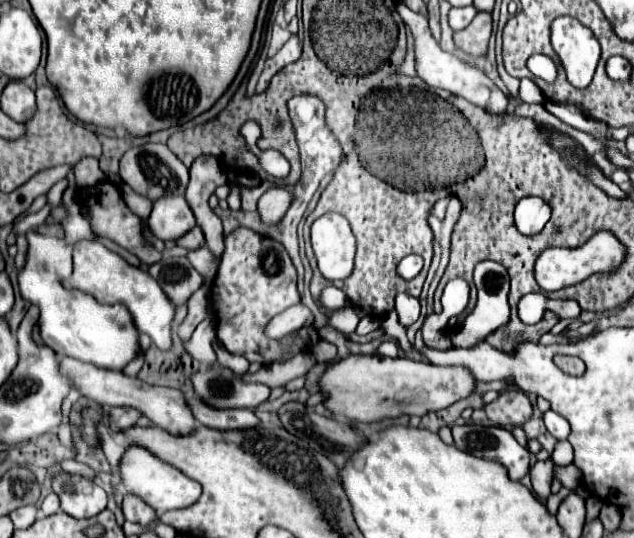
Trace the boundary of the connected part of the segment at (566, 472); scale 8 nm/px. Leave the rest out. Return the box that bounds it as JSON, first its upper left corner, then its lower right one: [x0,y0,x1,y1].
[553,463,582,490]

